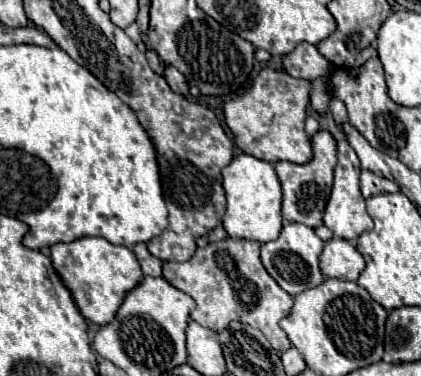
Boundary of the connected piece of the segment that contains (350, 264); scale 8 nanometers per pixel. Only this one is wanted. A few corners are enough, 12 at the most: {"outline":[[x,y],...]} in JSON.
{"outline":[[332,238],[320,254],[328,278],[358,280],[366,262],[358,248]]}

